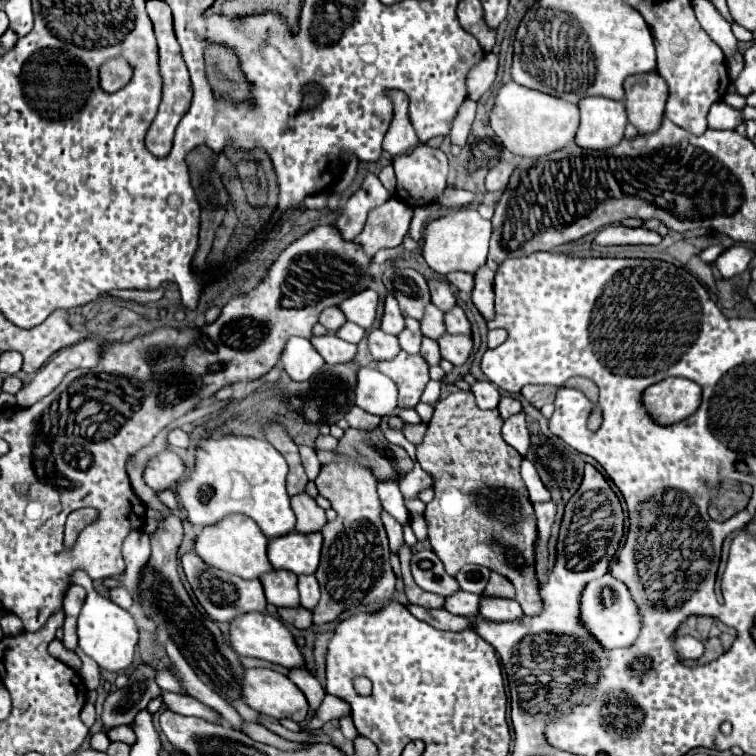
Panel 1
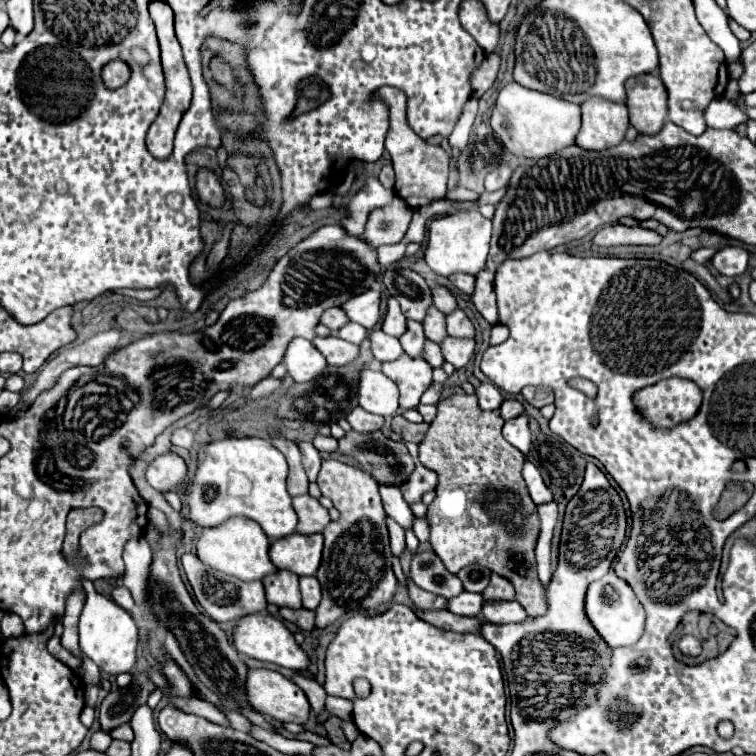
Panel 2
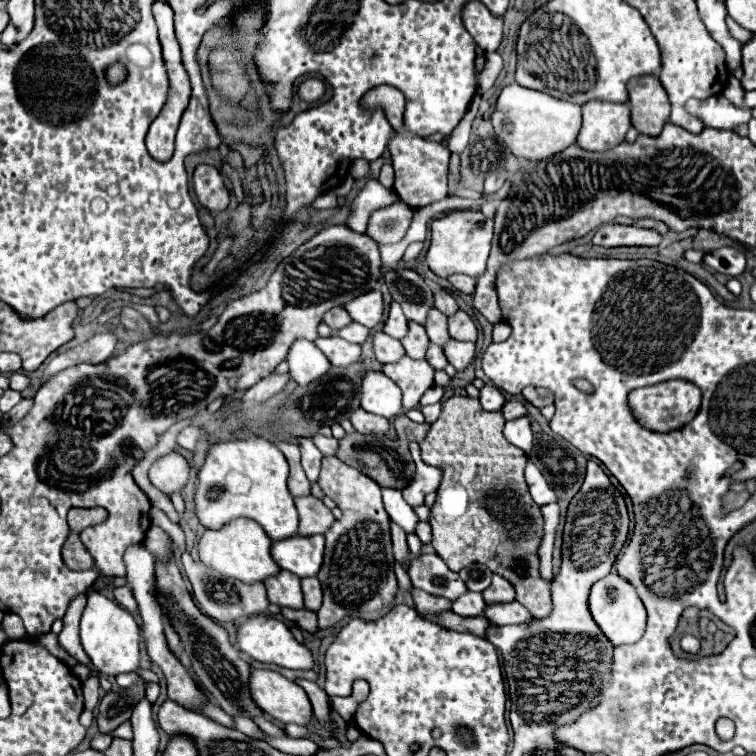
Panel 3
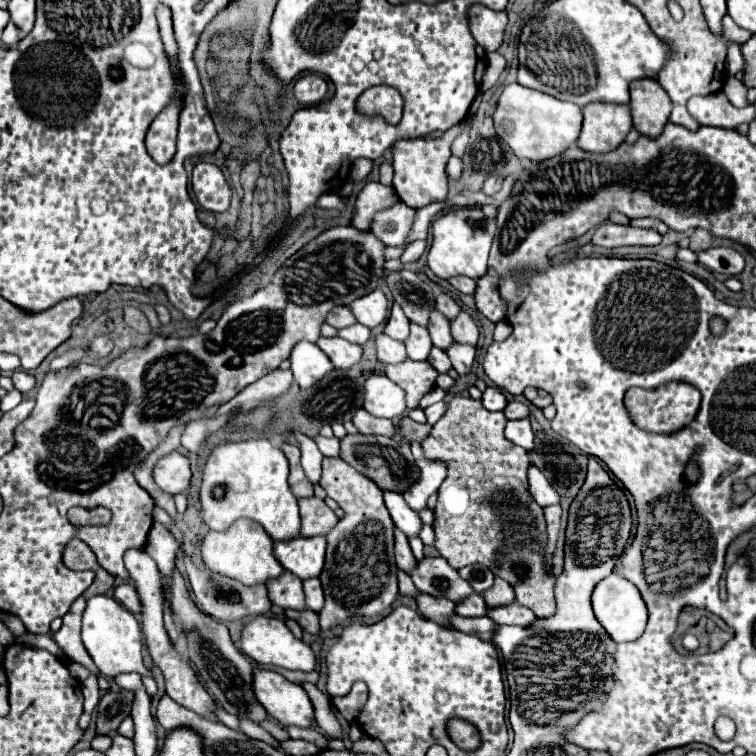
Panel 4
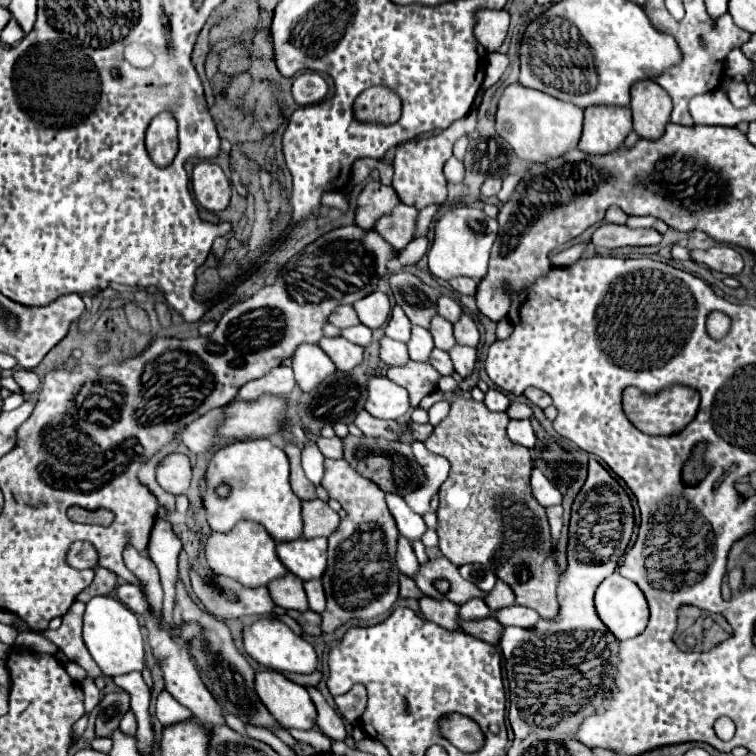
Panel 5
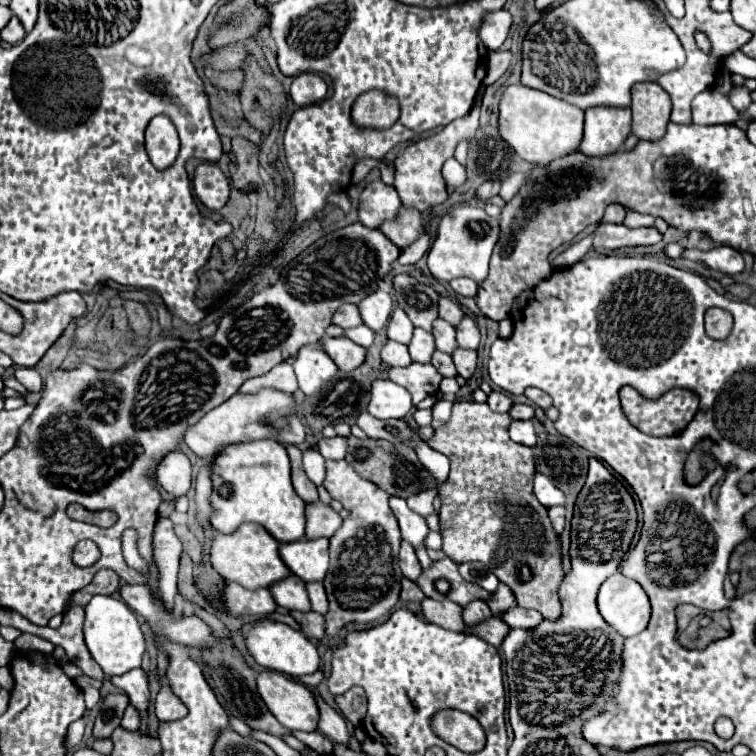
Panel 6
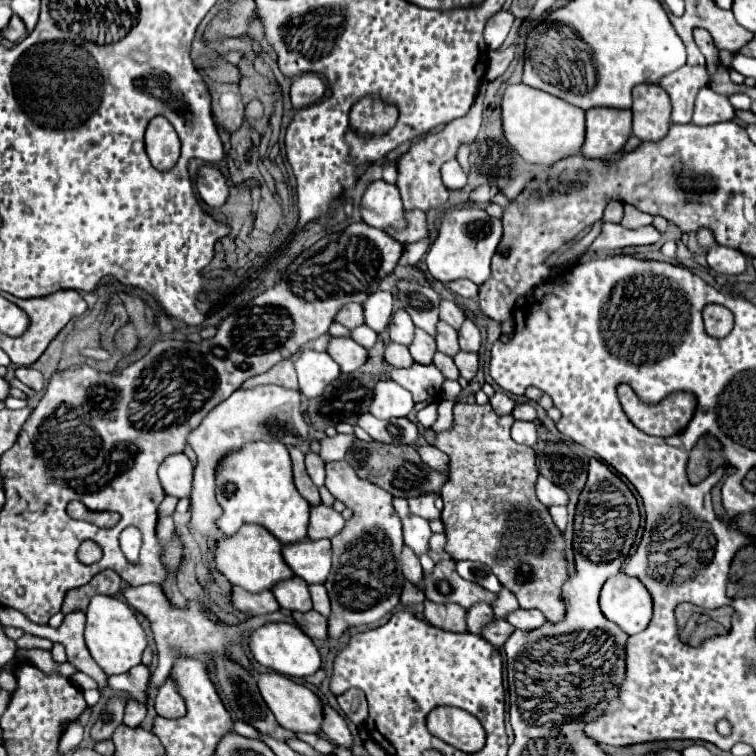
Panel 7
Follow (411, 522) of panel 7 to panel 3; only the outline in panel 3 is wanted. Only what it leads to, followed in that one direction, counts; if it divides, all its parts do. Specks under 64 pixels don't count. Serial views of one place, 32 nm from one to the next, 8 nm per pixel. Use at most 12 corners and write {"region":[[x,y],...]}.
{"region":[[382,488],[390,520],[412,532],[418,518],[396,488]]}

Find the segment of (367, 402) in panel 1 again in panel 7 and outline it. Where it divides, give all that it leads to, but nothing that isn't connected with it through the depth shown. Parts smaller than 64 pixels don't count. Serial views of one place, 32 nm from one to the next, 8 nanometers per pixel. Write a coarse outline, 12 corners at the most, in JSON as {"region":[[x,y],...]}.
{"region":[[378,380],[370,414],[380,420],[408,416],[412,394]]}

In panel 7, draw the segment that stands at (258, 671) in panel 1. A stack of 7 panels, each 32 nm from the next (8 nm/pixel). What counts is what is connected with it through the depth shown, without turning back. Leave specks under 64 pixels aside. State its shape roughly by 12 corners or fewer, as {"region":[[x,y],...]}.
{"region":[[262,672],[258,690],[280,726],[320,732],[322,702],[292,678]]}

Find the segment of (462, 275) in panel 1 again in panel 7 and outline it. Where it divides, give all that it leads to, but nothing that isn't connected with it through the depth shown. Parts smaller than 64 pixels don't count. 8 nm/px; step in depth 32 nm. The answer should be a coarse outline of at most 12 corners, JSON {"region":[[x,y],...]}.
{"region":[[466,278],[452,280],[450,290],[462,298],[478,298],[478,286]]}

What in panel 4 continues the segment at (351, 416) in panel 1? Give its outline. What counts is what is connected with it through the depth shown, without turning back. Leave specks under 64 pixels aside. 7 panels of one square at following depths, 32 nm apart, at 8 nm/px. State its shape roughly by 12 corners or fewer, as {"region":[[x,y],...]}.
{"region":[[356,410],[352,424],[360,434],[394,436],[396,424]]}

